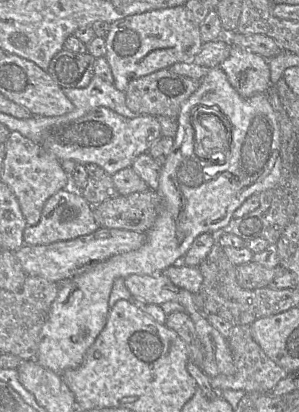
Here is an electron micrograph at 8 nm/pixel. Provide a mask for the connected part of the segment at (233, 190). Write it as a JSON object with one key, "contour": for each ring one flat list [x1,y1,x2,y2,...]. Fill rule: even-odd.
{"contour":[[218,66,211,69,201,80,199,88,182,103,177,116,178,130,174,137,174,145,165,163,162,165,158,187,161,210,153,224,146,232,146,242,137,250,118,254,109,259,96,263,84,272,75,275,60,288,52,303,47,318,41,329,38,352,34,360,45,368,61,374,65,370,77,368,83,361,88,349,106,325,109,313,109,297,113,282,117,278,130,275,156,275,166,268,181,262,195,238,203,233,214,231,227,226,233,218,233,213,242,203,253,194,275,187,281,177,281,137,275,112,267,93,258,93,249,98,243,98,229,83,226,74],[195,107,218,107,225,118,221,124,226,128,230,157,224,163,208,163,202,166,204,182,198,187,188,187,177,179,177,171,184,161,183,139,192,136,195,142,194,127,191,124]]}

